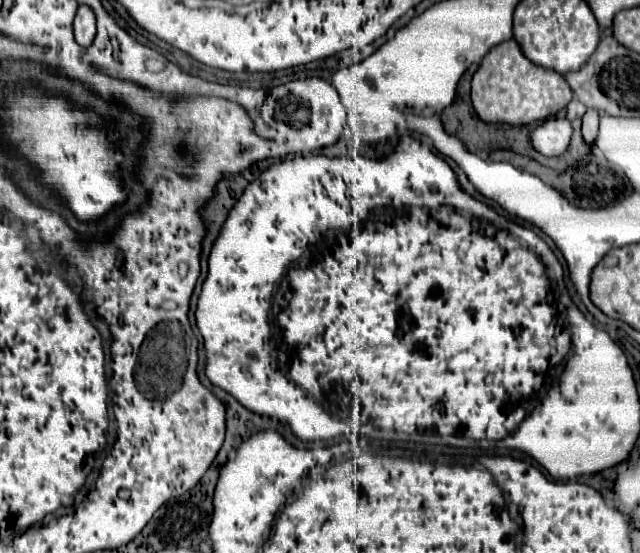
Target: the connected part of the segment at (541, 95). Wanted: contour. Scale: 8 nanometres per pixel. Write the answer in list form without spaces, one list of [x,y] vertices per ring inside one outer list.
[[[514,39],[492,47],[472,77],[472,107],[486,123],[530,125],[558,113],[570,99],[572,89],[564,75],[530,63]]]

